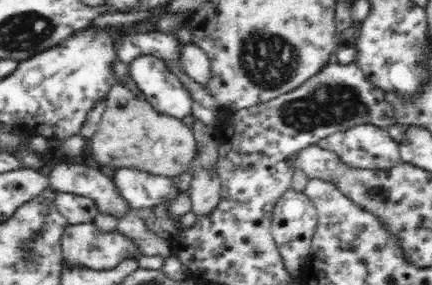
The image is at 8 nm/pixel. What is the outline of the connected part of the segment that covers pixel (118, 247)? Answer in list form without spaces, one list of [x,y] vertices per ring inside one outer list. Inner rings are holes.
[[[93,222],[68,225],[60,242],[70,268],[112,269],[135,254],[129,237],[116,230],[103,232]]]

